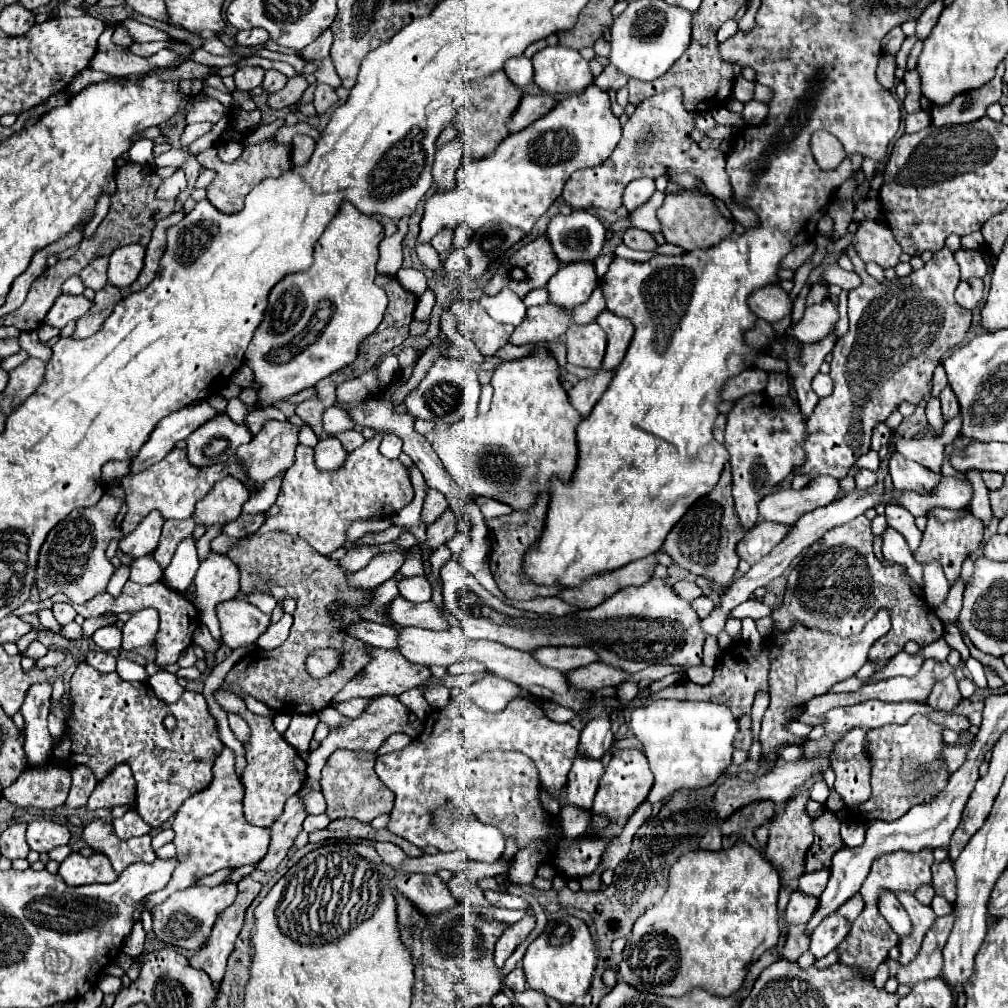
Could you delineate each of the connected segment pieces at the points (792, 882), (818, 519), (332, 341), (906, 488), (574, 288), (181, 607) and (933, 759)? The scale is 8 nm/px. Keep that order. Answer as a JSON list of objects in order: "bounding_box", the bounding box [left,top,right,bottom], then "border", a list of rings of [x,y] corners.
[{"bounding_box":[765,792,813,892],"border":[[[809,792],[797,796],[795,800],[785,804],[785,812],[777,812],[777,816],[767,824],[769,826],[769,844],[765,850],[765,858],[777,868],[781,884],[793,892],[799,884],[799,876],[805,872],[805,854],[813,844],[813,832],[811,832],[811,818],[805,812],[805,802],[809,800]]]},{"bounding_box":[701,490,885,634],"border":[[[853,490],[853,492],[845,494],[845,496],[841,496],[839,500],[835,500],[833,504],[829,504],[829,506],[823,506],[823,508],[817,508],[817,510],[813,510],[813,512],[807,512],[805,516],[799,516],[799,520],[797,520],[797,522],[793,524],[793,528],[787,532],[787,536],[783,538],[783,542],[777,544],[777,546],[771,550],[771,554],[763,556],[757,564],[751,566],[751,570],[749,570],[747,574],[743,574],[741,578],[733,580],[731,586],[725,588],[725,592],[721,594],[721,600],[719,600],[719,604],[713,608],[711,616],[707,616],[707,618],[701,620],[701,630],[703,630],[705,634],[719,634],[719,632],[723,630],[723,626],[725,626],[731,610],[733,610],[735,606],[739,606],[741,602],[749,600],[759,586],[767,586],[767,584],[773,582],[777,576],[781,576],[781,574],[789,568],[789,564],[791,564],[805,548],[809,548],[811,544],[815,544],[827,530],[831,530],[831,528],[835,528],[835,526],[841,526],[841,524],[853,520],[855,516],[863,514],[867,508],[873,508],[875,502],[883,502],[883,504],[885,504],[885,496],[883,496],[883,494],[875,496],[875,494],[867,492],[867,490]]]},{"bounding_box":[245,200,387,406],"border":[[[343,200],[339,212],[315,244],[311,268],[287,274],[271,288],[265,318],[255,330],[255,336],[245,352],[245,364],[253,370],[255,380],[261,384],[261,390],[257,392],[261,406],[271,406],[295,392],[301,392],[303,388],[311,388],[357,358],[359,344],[375,332],[387,308],[387,294],[373,282],[377,276],[375,260],[379,260],[377,246],[383,236],[379,218],[367,216],[351,206],[351,202]]]},{"bounding_box":[889,454,941,494],"border":[[[895,454],[889,460],[889,472],[893,478],[893,486],[901,492],[917,492],[917,494],[931,494],[935,486],[941,482],[941,474],[931,472],[929,468]]]},{"bounding_box":[549,260,599,310],"border":[[[577,260],[561,266],[549,280],[549,298],[553,304],[573,310],[577,304],[589,300],[593,288],[599,284],[595,264],[591,260]]]},{"bounding_box":[67,582,199,666],"border":[[[127,582],[119,598],[111,598],[111,594],[105,592],[105,594],[91,598],[85,604],[73,604],[73,602],[67,602],[67,604],[71,604],[75,608],[75,612],[83,618],[95,618],[103,612],[137,612],[137,610],[143,610],[147,606],[157,608],[159,610],[159,632],[155,636],[155,663],[161,664],[161,666],[175,664],[179,660],[183,650],[189,648],[193,632],[199,626],[199,614],[195,610],[195,606],[189,600],[185,600],[179,592],[167,588],[163,582],[155,582],[149,586]]]},{"bounding_box":[847,716,951,820],"border":[[[913,716],[907,724],[889,724],[889,726],[881,726],[881,728],[873,728],[867,732],[865,736],[865,750],[869,754],[871,760],[871,798],[863,804],[857,804],[853,808],[849,808],[847,812],[851,814],[853,820],[897,820],[901,818],[905,812],[911,810],[911,806],[915,804],[927,804],[931,800],[935,800],[935,796],[947,786],[951,774],[947,772],[947,764],[943,762],[943,726],[931,722],[927,716]]]}]

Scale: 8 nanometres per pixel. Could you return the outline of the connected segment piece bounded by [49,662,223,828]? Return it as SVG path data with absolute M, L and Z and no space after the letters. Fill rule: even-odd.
M87 662L77 664L77 670L69 680L69 688L73 700L71 716L67 720L65 734L51 752L51 766L63 768L63 762L67 762L67 766L85 764L95 774L95 780L101 782L117 764L129 764L137 784L137 814L151 828L159 828L179 810L179 804L183 804L187 796L193 796L199 788L207 786L207 780L211 780L211 760L215 758L215 752L223 748L223 742L219 740L217 726L207 710L205 698L199 692L185 690L175 704L165 704L153 694L147 682L125 682L117 672L101 674ZM167 716L177 720L173 732L169 732L163 724Z

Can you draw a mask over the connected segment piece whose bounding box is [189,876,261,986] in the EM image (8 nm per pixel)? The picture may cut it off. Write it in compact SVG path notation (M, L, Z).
M245 876L239 884L237 884L237 898L235 898L235 902L227 908L227 910L223 910L221 914L219 914L219 918L215 920L215 924L213 924L213 930L211 930L211 936L207 938L207 942L203 944L203 948L193 956L193 958L189 958L189 964L193 966L193 968L197 968L197 970L203 970L209 978L211 978L211 982L213 982L213 986L219 986L221 984L221 980L223 980L223 972L225 972L225 964L227 964L227 958L229 958L229 954L233 952L233 946L235 946L235 938L237 938L237 934L239 934L239 930L241 930L241 926L243 926L243 916L245 916L245 910L251 906L251 902L255 900L255 896L259 894L259 890L261 890L261 884L259 882L255 882L255 880L251 880L249 876Z

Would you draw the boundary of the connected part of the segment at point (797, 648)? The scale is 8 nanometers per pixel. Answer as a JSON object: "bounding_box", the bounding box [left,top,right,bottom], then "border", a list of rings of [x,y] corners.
{"bounding_box":[759,612,889,770],"border":[[[887,612],[875,614],[871,622],[867,622],[867,628],[863,628],[861,634],[855,634],[851,638],[841,638],[829,632],[809,630],[803,626],[793,626],[789,632],[781,634],[777,638],[777,648],[773,650],[773,662],[771,662],[771,674],[769,674],[769,692],[771,692],[771,706],[767,708],[759,732],[759,744],[761,744],[761,760],[769,762],[763,766],[763,770],[771,770],[771,762],[779,760],[779,750],[789,744],[803,746],[803,738],[791,734],[787,730],[787,724],[797,720],[789,714],[791,708],[799,708],[805,702],[809,702],[815,696],[827,694],[837,682],[843,682],[867,662],[867,654],[871,644],[889,632],[889,616]]]}

